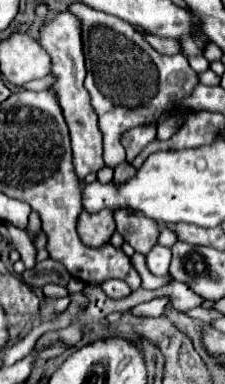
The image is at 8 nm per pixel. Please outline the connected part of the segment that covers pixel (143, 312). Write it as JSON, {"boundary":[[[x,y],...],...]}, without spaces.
{"boundary":[[[154,298],[150,302],[144,302],[144,304],[130,308],[130,314],[136,318],[158,318],[158,316],[162,316],[166,304],[168,304],[166,298]]]}

